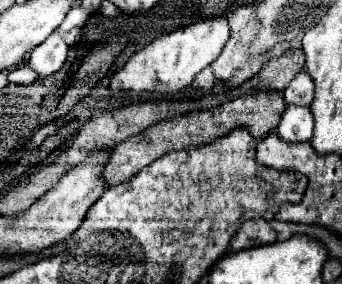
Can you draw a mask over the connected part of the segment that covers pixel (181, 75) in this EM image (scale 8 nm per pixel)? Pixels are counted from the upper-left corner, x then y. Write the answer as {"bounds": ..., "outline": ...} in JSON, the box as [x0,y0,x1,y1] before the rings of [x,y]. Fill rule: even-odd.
{"bounds":[110,17,230,95],"outline":[[[210,17],[188,27],[164,33],[162,37],[154,39],[152,43],[144,45],[136,51],[128,63],[110,79],[112,89],[132,89],[132,91],[152,91],[152,93],[166,93],[172,95],[184,87],[188,87],[194,77],[208,67],[224,49],[230,37],[228,17]]]}

